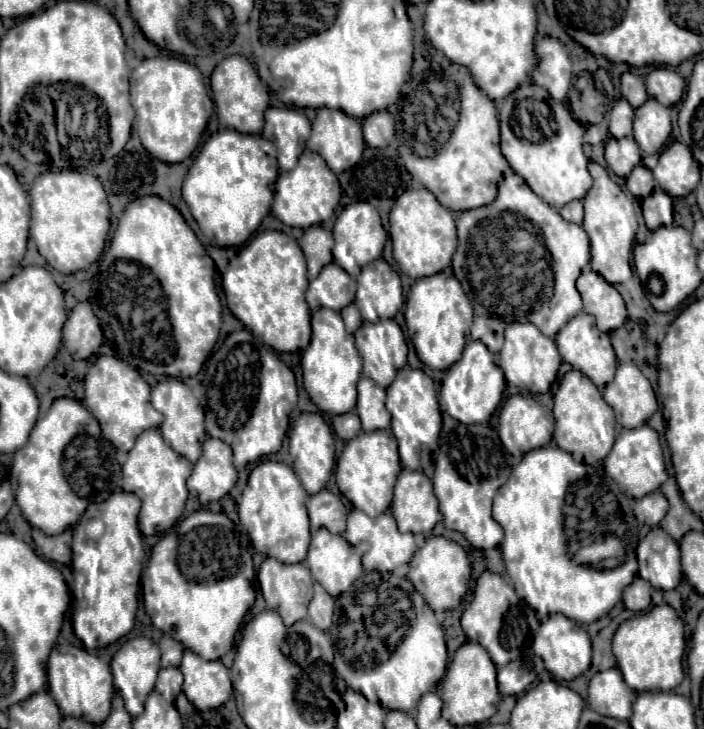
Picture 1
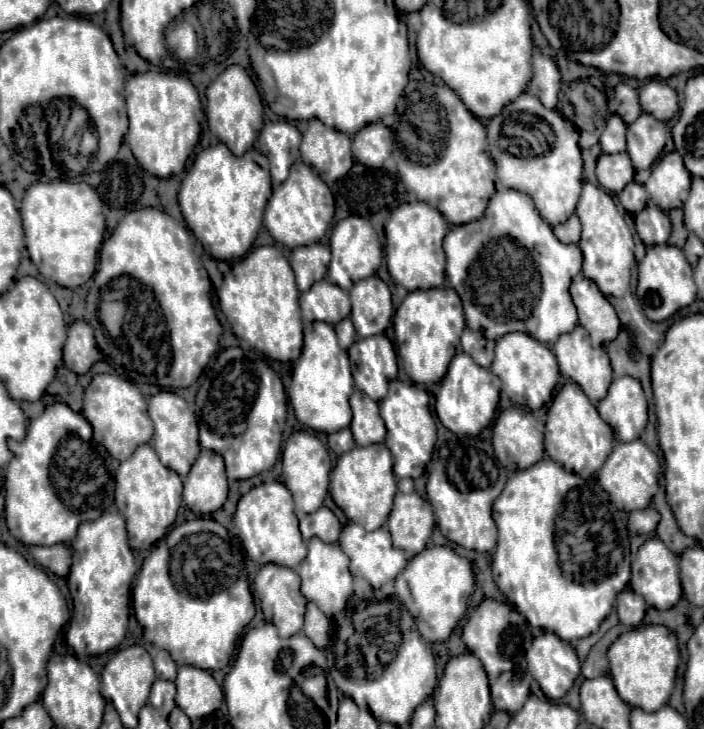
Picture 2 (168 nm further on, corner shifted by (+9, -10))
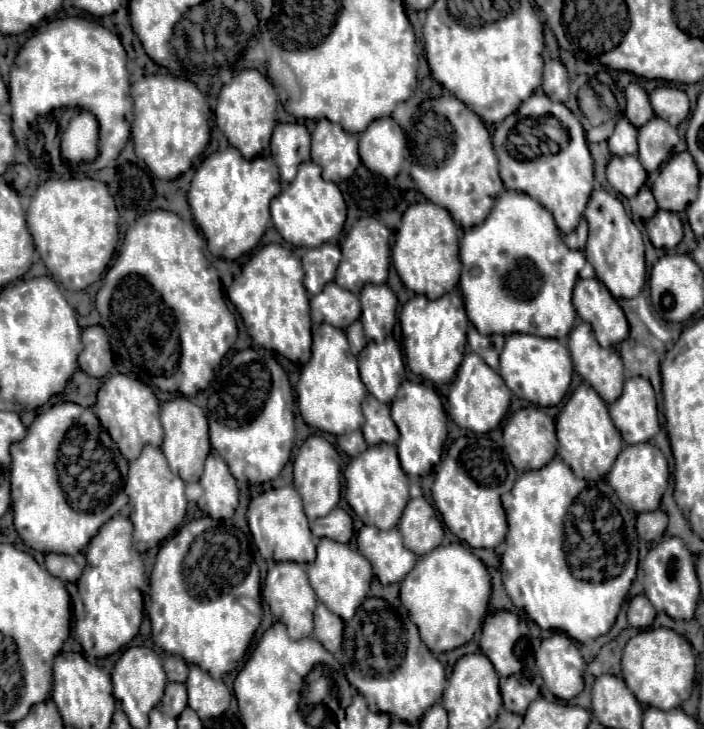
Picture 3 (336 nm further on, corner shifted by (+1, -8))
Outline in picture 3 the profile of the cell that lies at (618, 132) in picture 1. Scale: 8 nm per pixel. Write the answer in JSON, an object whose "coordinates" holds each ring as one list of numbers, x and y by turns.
{"coordinates":[[621,118,615,126,615,132,609,138,609,150,615,156,637,154,637,128,631,126,627,118]]}

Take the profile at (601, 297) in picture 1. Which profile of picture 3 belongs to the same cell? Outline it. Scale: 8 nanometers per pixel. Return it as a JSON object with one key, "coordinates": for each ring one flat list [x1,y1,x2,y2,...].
{"coordinates":[[597,278,579,280,575,284,573,306,577,316,593,326,601,346,611,348,627,338,627,318,617,300]]}

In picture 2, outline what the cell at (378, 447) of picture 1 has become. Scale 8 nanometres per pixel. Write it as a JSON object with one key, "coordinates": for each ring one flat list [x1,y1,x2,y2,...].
{"coordinates":[[371,444,367,448,355,446,353,450,341,454,337,466,331,472,329,492,333,502,345,512,349,520,361,524,367,530,381,528,391,512,393,496,397,492,389,448,385,444]]}

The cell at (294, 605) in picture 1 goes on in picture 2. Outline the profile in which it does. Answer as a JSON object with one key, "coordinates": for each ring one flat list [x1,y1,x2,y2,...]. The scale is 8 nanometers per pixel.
{"coordinates":[[265,564,265,566,257,572,257,576,255,576,255,580,253,580,253,586,255,586,255,594,257,594,259,600,261,600,261,608,263,608,265,618,269,618,269,622,273,622,273,624,277,626,279,636,289,638,289,636,301,632,307,600,305,600,303,594,301,594,299,574,297,574,295,570,283,568,283,566,275,566,275,564]]}

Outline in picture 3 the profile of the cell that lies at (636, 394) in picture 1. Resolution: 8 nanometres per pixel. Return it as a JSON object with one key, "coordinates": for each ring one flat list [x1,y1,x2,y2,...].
{"coordinates":[[629,378,609,414,627,444,649,442,659,432,657,400,647,378]]}

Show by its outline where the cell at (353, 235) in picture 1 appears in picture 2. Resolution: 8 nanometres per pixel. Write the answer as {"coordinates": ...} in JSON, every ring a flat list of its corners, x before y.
{"coordinates":[[347,216,339,224,335,224,331,238,329,238,329,246,331,246,333,258,331,258,325,278,329,282,341,286,343,290,349,290,357,280,373,276,381,264,381,258,383,258,381,244,379,244,379,238,377,238,373,226,361,216]]}

